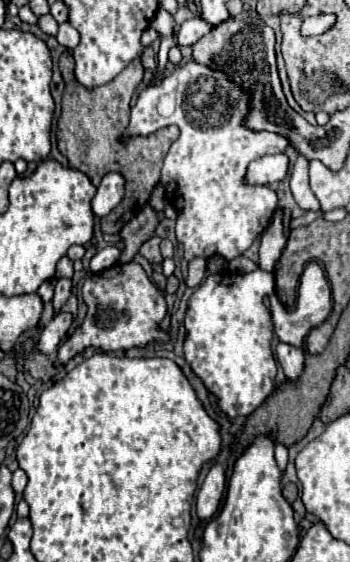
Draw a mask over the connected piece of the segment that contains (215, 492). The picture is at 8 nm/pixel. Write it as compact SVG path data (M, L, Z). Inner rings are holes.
M213 465L197 493L197 515L201 521L211 519L225 493L225 471L221 465Z

